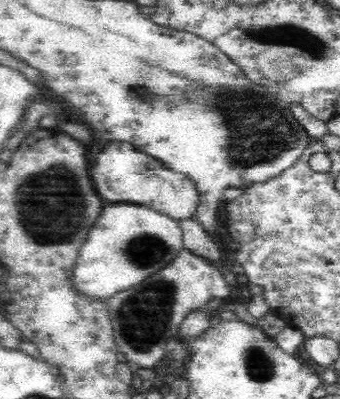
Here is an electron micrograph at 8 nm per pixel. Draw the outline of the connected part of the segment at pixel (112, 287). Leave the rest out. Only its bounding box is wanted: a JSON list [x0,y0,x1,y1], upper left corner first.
[75,203,184,298]

